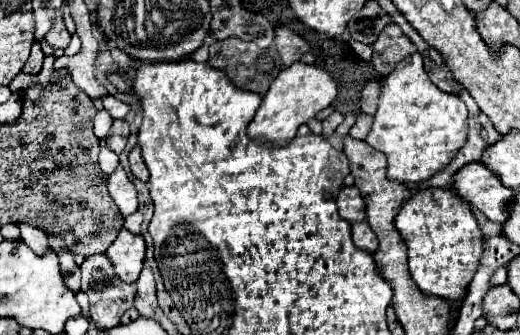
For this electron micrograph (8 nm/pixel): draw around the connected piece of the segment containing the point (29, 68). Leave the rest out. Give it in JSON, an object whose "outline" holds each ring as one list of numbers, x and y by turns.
{"outline":[[35,41,33,43,33,47,31,47,31,55,29,55,29,59,27,59,27,65,23,67,23,71,25,73,29,73,29,75,37,75,39,71,41,71,41,65,43,65,43,51,41,51,41,45,39,45,39,41]]}

